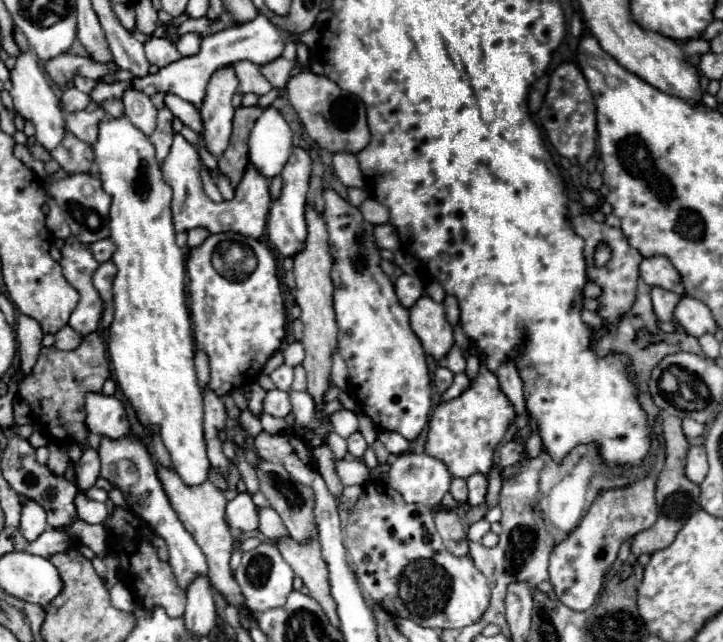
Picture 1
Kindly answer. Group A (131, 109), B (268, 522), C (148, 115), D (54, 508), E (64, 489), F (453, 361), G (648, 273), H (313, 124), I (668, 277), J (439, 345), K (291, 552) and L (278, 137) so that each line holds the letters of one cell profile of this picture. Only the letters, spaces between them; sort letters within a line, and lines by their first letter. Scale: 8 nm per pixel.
A C
B
D E
F
G I
H
J
K
L

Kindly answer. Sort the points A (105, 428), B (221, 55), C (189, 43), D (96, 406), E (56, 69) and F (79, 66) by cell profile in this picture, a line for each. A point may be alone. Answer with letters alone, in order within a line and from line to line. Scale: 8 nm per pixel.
A D
B
C
E F

